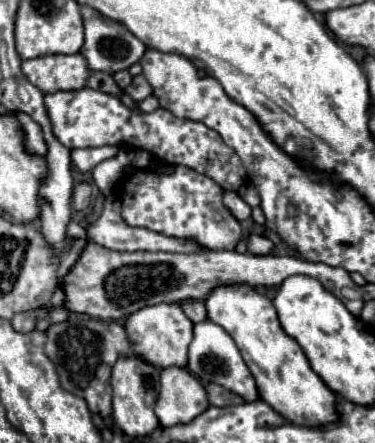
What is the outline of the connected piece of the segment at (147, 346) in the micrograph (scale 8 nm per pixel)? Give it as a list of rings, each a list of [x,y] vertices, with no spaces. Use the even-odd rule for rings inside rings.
[[[159,303],[139,309],[137,313],[129,315],[125,329],[131,341],[131,351],[139,357],[145,357],[145,361],[149,361],[151,365],[157,365],[161,369],[187,365],[187,347],[193,339],[193,323],[179,305]]]

